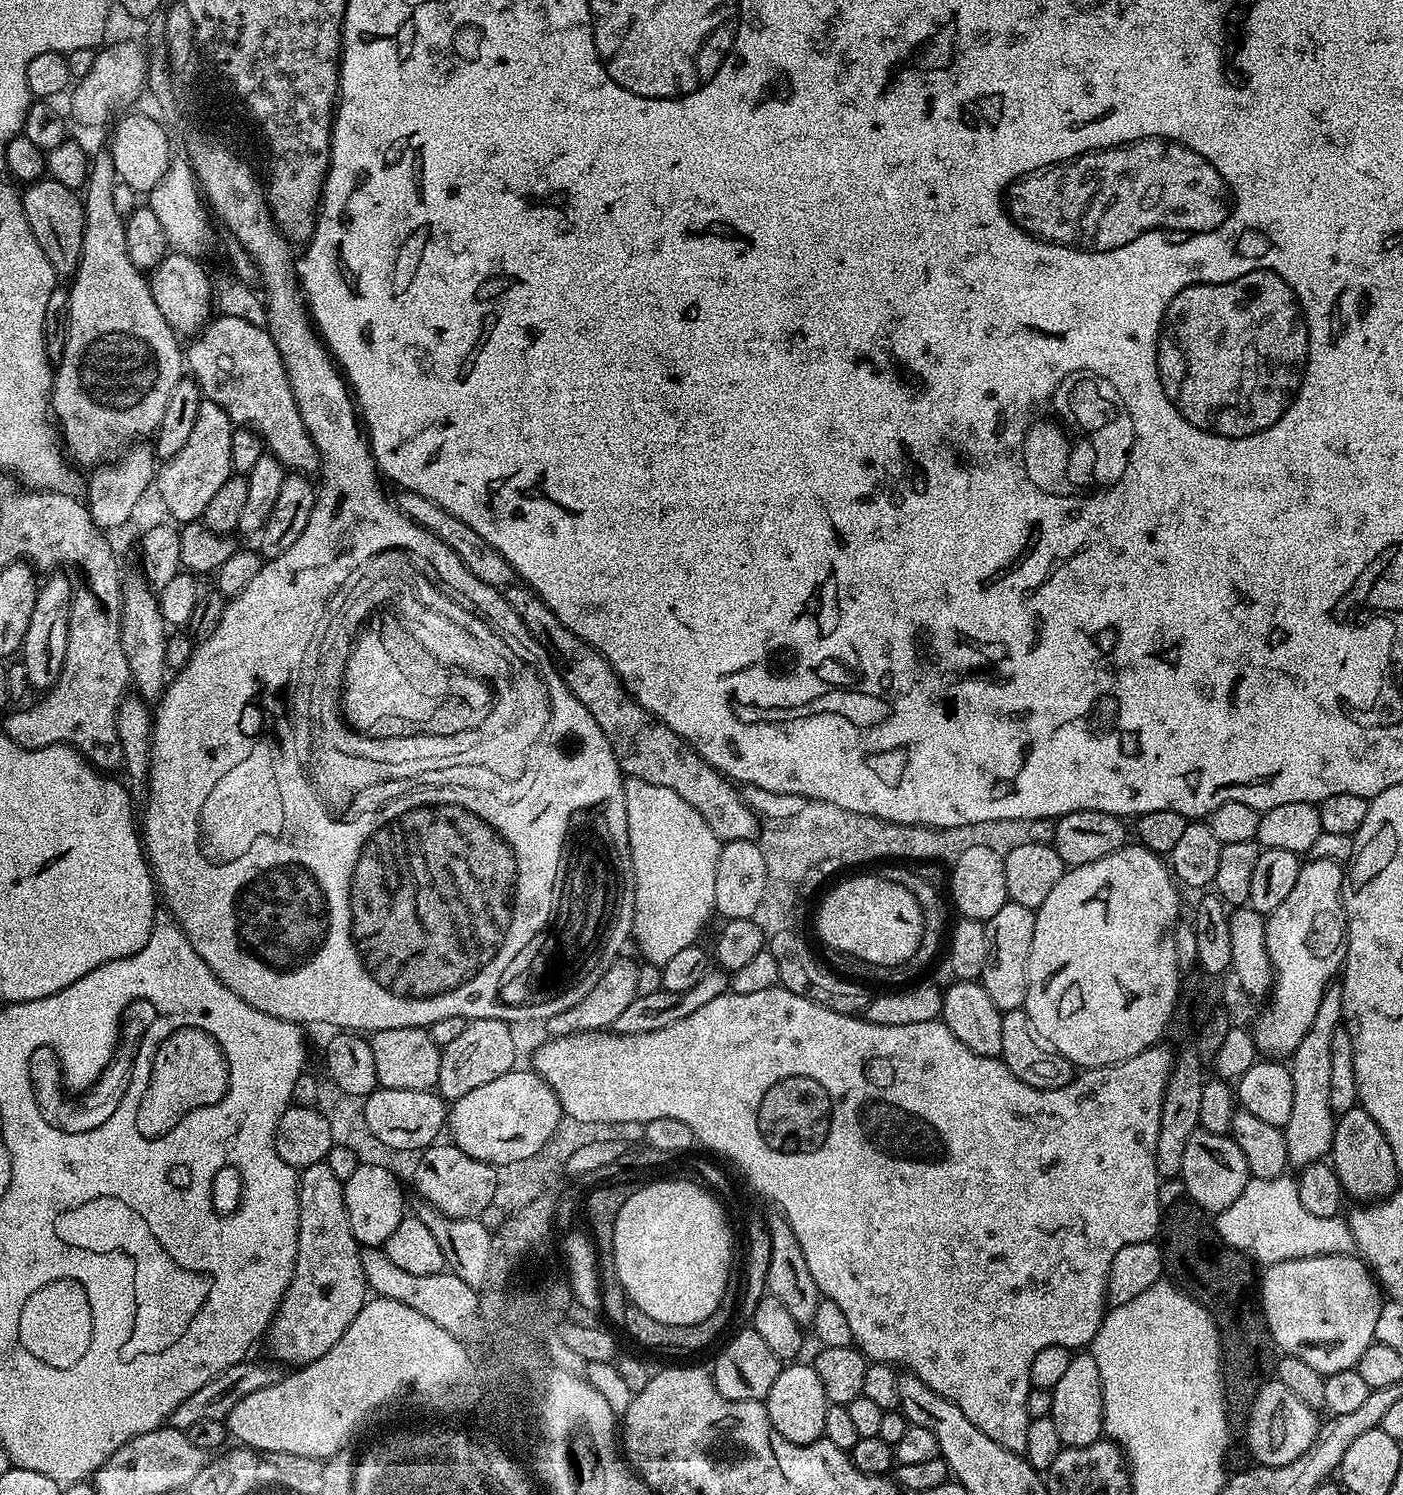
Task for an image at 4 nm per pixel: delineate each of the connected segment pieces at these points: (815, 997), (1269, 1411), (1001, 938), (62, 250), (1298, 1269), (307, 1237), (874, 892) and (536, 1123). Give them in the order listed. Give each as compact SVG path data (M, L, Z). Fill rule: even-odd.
M796 932L774 933L767 941L766 950L770 954L774 954L774 962L778 962L778 978L786 990L790 990L794 994L802 994L806 998L810 998L810 1002L821 1004L835 1012L860 1014L868 1005L870 992L860 985L863 983L852 978L845 978L840 974L835 976L834 973L820 968L819 962L812 957L807 942L800 937L800 934Z
M1275 1378L1269 1379L1268 1383L1262 1386L1262 1390L1258 1390L1246 1415L1248 1448L1256 1459L1253 1461L1265 1468L1286 1466L1294 1462L1294 1458L1302 1458L1302 1454L1310 1450L1321 1425L1321 1421L1316 1420L1317 1409L1306 1406L1306 1402L1298 1398L1298 1394L1293 1394L1287 1386L1282 1386L1282 1382Z
M1011 902L1004 904L994 918L986 921L986 966L982 970L979 983L983 984L990 1002L998 1006L1001 1014L1023 1008L1026 990L1028 989L1028 963L1030 962L1030 942L1034 942L1035 911L1026 906Z
M45 178L27 185L20 201L26 222L30 222L30 234L34 234L38 246L42 246L42 254L46 254L50 266L54 266L61 277L71 277L78 266L82 250L84 205L81 197L73 189L62 186L62 182Z
M1352 1254L1298 1258L1269 1264L1263 1272L1258 1280L1260 1306L1264 1310L1268 1329L1277 1349L1283 1355L1302 1358L1302 1362L1324 1376L1338 1374L1338 1370L1355 1368L1358 1358L1362 1358L1362 1353L1366 1351L1366 1346L1375 1341L1374 1326L1378 1322L1382 1303L1381 1289L1363 1259Z
M321 1162L303 1169L299 1173L300 1181L300 1213L298 1214L298 1254L290 1286L284 1292L284 1299L276 1307L276 1315L272 1317L266 1333L268 1348L272 1351L271 1359L281 1365L303 1366L311 1360L322 1358L342 1334L358 1318L358 1310L362 1310L370 1289L362 1274L361 1245L357 1244L350 1230L350 1222L346 1214L344 1201L344 1181L334 1178L327 1162Z
M852 876L825 894L816 912L816 932L828 943L829 949L844 951L848 958L882 968L903 966L911 961L912 952L920 948L920 939L924 937L924 912L918 906L912 889L892 880L883 880L880 876Z
M513 1070L502 1074L500 1078L480 1086L476 1090L451 1101L446 1112L446 1128L456 1147L463 1152L471 1152L475 1160L481 1160L493 1166L499 1166L503 1160L521 1161L538 1154L550 1143L558 1133L559 1122L562 1119L560 1103L554 1090L535 1071L520 1072Z

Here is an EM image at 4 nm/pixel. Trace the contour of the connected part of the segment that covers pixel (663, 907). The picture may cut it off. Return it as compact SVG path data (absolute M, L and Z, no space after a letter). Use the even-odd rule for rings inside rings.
M627 777L624 782L624 797L626 798L626 826L628 827L628 849L632 855L632 869L636 879L636 889L634 890L634 918L632 919L632 936L634 944L640 947L640 952L655 967L661 968L664 964L674 958L674 954L681 953L685 948L695 945L700 939L700 931L708 924L708 919L714 916L716 912L716 903L714 902L714 874L718 870L718 854L722 847L722 842L706 826L706 818L690 806L690 802L685 802L683 798L678 798L674 790L666 790L666 786L654 786L654 782L642 782L642 778Z

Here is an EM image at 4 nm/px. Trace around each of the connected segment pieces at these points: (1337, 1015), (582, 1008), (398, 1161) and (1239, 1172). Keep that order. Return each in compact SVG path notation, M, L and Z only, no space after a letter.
M1333 982L1322 994L1318 1014L1314 1014L1306 1038L1298 1042L1290 1057L1294 1106L1290 1110L1290 1122L1286 1122L1283 1129L1288 1162L1296 1170L1316 1160L1324 1160L1332 1150L1337 1117L1330 1106L1330 1046L1334 1046L1334 1030L1341 1027L1343 1019L1342 990L1339 983Z
M619 956L602 974L602 978L597 982L580 1002L563 1011L562 1014L554 1014L545 1020L517 1020L511 1025L514 1046L517 1053L531 1054L535 1052L539 1044L545 1044L548 1040L554 1040L561 1036L569 1036L571 1033L603 1031L609 1029L617 1020L622 1011L633 1002L639 995L640 972L637 964L627 956Z
M329 1080L320 1082L318 1088L318 1100L316 1107L329 1123L330 1134L333 1144L349 1147L358 1156L360 1163L364 1165L382 1166L401 1180L413 1179L424 1157L424 1149L414 1147L413 1149L399 1149L381 1142L366 1124L363 1101L354 1095L346 1094L337 1084Z
M1197 1130L1186 1142L1186 1151L1182 1154L1182 1170L1179 1179L1184 1180L1184 1188L1188 1191L1187 1199L1195 1207L1204 1209L1205 1213L1215 1214L1226 1210L1238 1194L1242 1194L1250 1179L1246 1158L1242 1150L1234 1143L1231 1135L1219 1136L1203 1130Z

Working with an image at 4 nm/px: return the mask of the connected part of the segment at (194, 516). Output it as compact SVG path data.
M201 399L198 418L194 422L194 430L190 430L186 446L182 446L182 450L178 450L174 458L159 465L155 473L154 487L162 494L168 515L177 525L199 521L206 505L210 503L210 498L214 498L214 493L220 489L222 482L226 482L228 477L233 475L230 462L230 438L233 431L234 425L226 410L222 410L222 406L214 402Z

